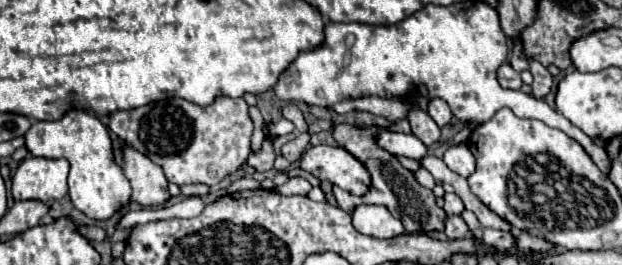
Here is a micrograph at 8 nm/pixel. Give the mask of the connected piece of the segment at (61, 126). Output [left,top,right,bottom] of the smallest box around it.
[25,108,131,220]

